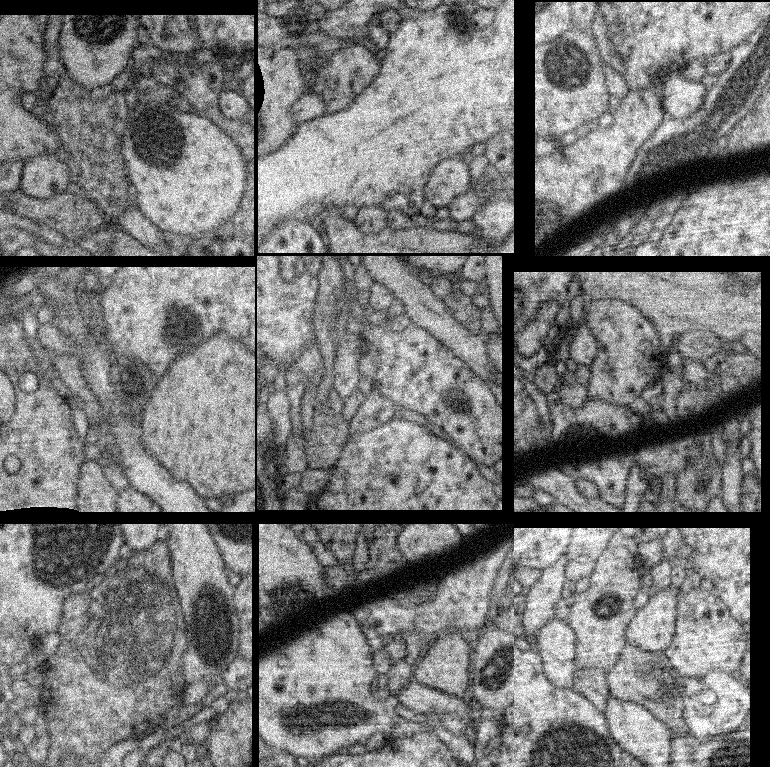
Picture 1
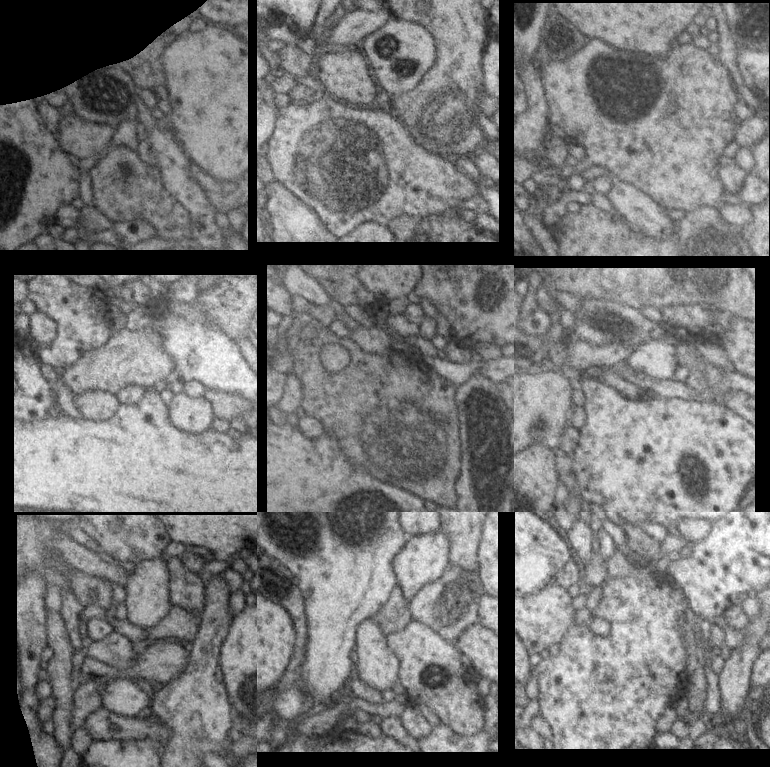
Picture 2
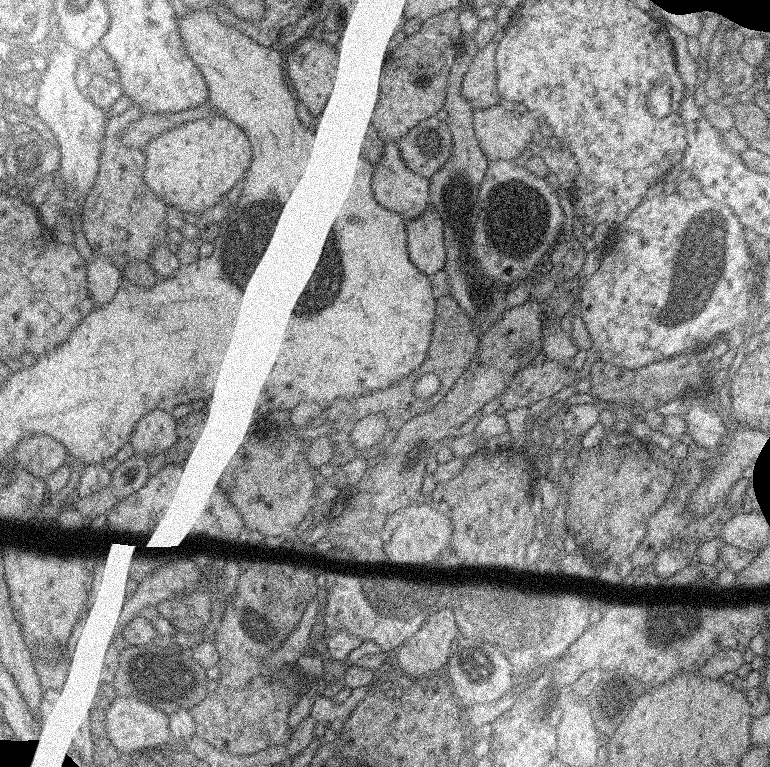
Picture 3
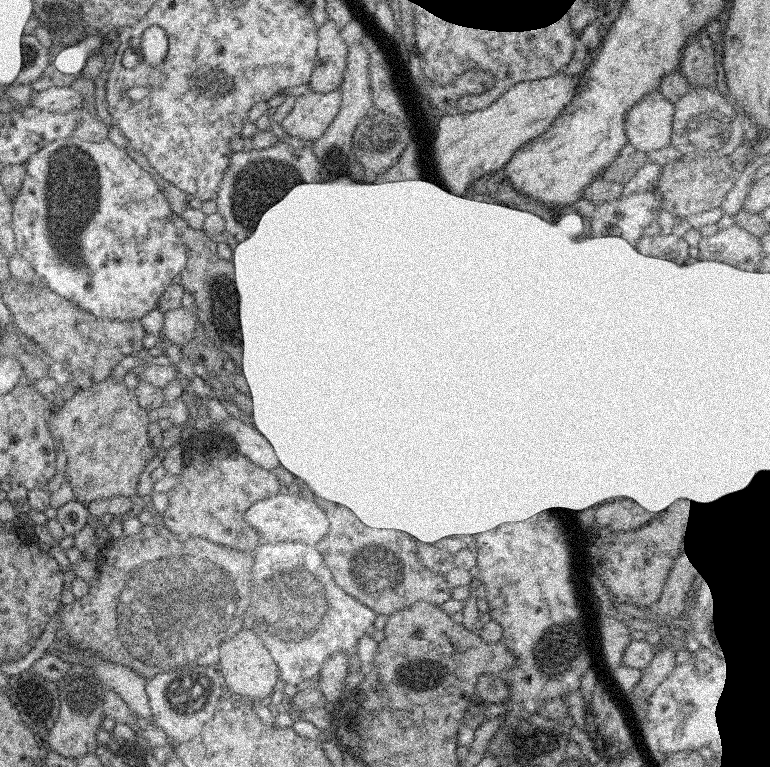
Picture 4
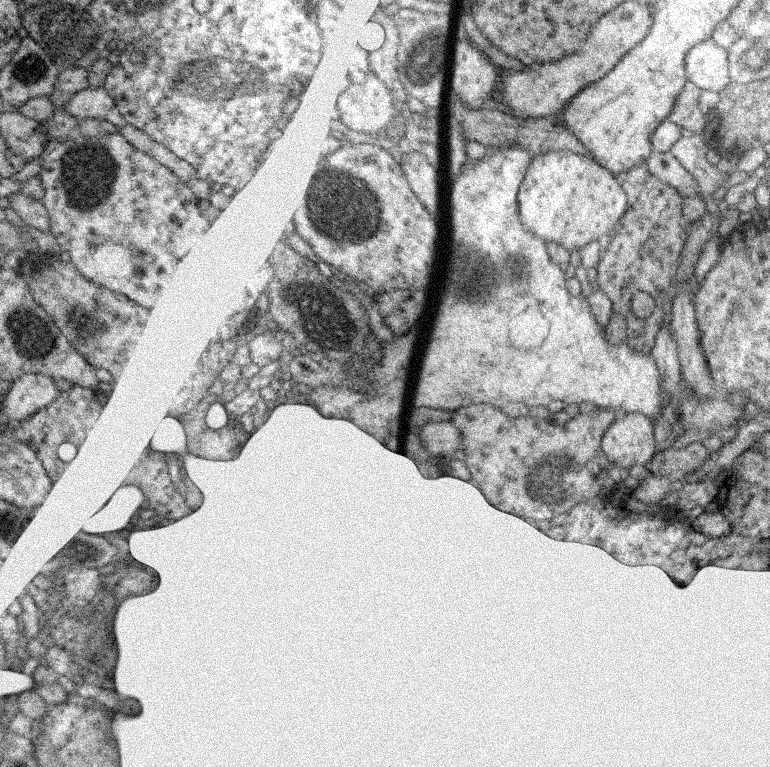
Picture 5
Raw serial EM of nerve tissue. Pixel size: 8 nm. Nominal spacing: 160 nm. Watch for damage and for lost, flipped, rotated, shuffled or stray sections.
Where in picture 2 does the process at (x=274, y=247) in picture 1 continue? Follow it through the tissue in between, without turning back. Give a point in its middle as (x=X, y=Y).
(x=31, y=401)

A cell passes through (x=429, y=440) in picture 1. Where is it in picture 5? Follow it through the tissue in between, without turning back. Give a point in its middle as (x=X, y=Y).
(x=130, y=227)

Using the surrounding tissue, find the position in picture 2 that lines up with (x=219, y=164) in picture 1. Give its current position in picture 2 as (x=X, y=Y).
(x=280, y=649)

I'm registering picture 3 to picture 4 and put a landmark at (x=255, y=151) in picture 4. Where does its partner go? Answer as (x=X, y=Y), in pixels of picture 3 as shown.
(x=537, y=178)

